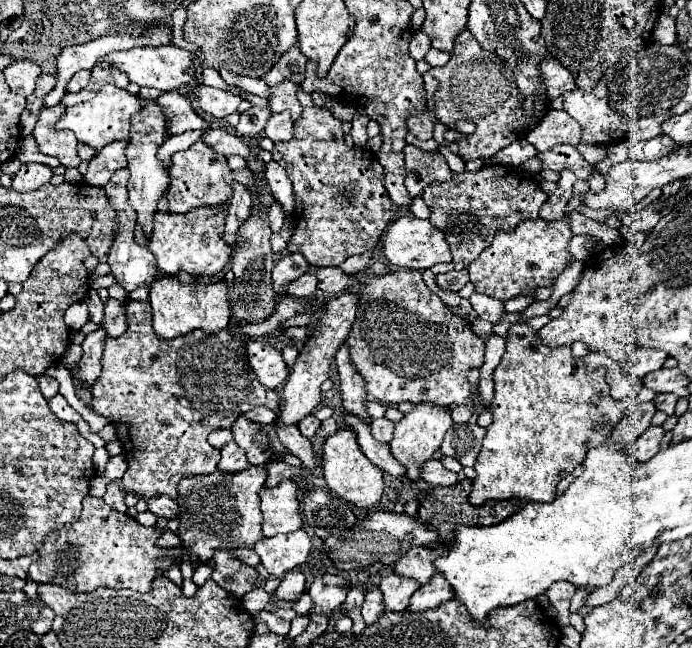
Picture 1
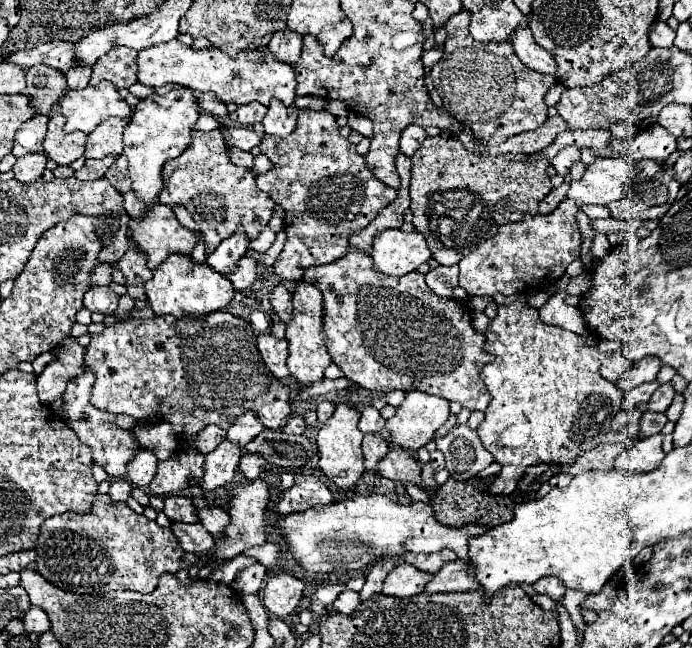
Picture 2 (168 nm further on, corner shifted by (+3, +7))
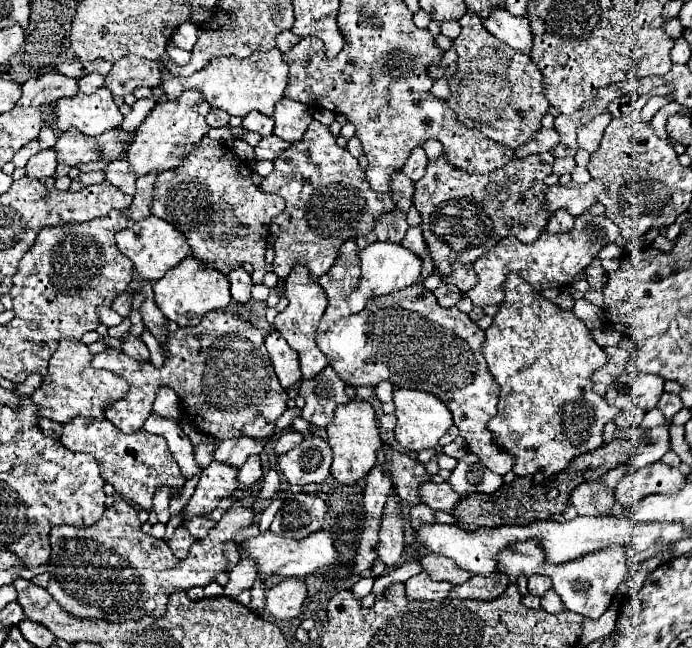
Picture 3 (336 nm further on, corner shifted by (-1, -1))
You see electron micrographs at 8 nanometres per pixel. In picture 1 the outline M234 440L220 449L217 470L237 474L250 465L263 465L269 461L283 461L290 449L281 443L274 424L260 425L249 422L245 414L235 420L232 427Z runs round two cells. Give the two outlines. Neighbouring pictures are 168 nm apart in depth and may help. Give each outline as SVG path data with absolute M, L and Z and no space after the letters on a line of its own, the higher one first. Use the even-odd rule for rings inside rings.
M245 414L235 420L232 427L234 441L245 453L250 465L263 465L269 461L283 461L290 449L281 443L274 424L260 425L249 422Z
M230 441L220 449L220 461L217 470L226 474L237 474L247 469L250 463L246 460L245 453L235 441Z

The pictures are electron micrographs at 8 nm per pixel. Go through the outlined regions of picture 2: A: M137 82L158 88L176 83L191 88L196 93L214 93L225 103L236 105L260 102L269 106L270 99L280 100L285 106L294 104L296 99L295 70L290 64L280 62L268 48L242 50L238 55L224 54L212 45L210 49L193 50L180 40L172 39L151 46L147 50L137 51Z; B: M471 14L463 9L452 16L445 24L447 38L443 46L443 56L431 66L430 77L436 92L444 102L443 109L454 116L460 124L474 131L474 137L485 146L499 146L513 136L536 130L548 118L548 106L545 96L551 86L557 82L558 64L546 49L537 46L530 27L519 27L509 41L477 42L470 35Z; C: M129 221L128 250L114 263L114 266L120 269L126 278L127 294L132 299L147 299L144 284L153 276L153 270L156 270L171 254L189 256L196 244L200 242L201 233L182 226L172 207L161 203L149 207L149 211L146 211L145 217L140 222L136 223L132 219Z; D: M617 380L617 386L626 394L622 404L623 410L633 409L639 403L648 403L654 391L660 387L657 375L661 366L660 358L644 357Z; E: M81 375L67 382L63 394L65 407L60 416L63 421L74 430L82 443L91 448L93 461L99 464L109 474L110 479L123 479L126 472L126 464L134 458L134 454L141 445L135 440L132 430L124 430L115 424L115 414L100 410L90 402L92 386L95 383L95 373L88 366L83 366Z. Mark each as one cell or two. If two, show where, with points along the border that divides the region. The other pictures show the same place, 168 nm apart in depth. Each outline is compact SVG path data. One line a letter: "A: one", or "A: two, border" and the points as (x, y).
A: one
B: two, border (509, 40), (513, 52), (523, 63), (531, 69), (556, 77)
C: two, border (130, 234), (134, 244), (146, 254), (146, 264), (152, 270)
D: two, border (655, 379), (636, 385), (626, 394)
E: one

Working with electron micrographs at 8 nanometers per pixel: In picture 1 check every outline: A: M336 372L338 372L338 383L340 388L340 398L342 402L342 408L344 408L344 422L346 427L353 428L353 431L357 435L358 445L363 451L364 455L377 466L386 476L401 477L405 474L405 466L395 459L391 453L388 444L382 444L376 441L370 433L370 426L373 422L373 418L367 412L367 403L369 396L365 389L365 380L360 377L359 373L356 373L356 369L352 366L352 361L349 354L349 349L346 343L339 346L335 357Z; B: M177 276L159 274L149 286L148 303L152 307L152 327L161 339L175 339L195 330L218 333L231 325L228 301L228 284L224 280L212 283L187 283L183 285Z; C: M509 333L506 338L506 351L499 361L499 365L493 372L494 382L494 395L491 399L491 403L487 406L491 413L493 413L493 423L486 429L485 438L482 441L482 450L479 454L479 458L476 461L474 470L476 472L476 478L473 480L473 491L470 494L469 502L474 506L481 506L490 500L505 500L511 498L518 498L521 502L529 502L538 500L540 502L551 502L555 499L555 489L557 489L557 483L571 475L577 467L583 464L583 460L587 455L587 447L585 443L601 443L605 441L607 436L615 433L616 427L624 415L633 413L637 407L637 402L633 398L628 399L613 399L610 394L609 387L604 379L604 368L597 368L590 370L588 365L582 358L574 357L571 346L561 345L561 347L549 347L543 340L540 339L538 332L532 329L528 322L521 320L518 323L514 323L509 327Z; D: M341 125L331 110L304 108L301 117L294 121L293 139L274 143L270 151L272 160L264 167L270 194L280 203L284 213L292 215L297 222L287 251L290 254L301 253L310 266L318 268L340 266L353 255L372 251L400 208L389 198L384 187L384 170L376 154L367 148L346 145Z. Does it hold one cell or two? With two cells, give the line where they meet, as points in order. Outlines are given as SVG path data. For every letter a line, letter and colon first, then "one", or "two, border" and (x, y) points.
A: two, border (344, 412), (354, 414), (369, 426)
B: one
C: one
D: two, border (271, 160), (274, 160), (284, 169), (290, 180), (293, 194), (292, 215)

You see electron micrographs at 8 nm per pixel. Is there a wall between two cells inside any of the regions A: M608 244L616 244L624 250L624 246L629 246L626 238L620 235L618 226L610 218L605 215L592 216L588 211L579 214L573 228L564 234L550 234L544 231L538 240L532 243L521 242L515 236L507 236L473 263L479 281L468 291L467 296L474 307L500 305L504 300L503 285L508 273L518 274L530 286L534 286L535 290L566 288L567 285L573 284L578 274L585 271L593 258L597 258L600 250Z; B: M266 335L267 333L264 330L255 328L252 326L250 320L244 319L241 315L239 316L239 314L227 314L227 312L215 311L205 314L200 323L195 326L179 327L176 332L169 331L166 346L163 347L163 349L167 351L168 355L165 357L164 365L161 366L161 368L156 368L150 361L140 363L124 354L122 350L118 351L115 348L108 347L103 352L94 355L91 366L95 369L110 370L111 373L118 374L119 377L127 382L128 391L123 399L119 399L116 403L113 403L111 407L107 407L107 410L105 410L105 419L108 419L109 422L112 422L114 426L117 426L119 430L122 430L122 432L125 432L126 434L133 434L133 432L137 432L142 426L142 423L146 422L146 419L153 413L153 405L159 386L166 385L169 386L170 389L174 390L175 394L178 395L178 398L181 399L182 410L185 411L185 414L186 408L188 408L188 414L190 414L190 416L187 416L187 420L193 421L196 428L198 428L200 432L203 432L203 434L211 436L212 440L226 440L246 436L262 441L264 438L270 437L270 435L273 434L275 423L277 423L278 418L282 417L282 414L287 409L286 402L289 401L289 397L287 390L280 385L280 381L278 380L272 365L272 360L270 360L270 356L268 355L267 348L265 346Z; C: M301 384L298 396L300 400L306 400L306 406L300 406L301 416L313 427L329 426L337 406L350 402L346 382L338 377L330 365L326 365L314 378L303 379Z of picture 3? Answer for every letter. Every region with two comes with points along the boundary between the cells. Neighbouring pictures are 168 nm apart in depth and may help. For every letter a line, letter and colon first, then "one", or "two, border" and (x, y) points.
A: one
B: one
C: one

